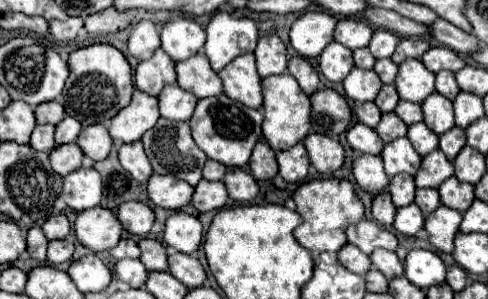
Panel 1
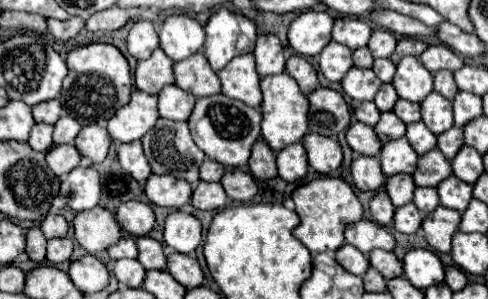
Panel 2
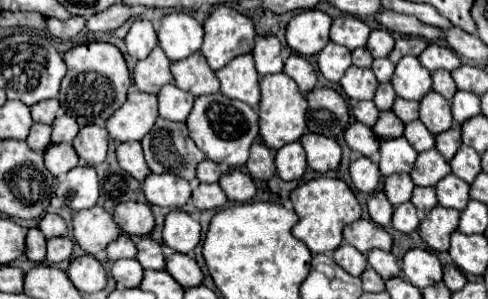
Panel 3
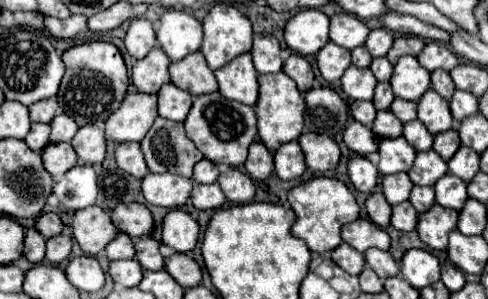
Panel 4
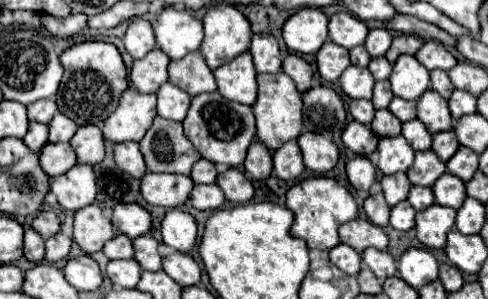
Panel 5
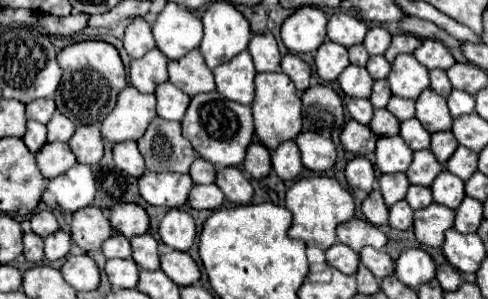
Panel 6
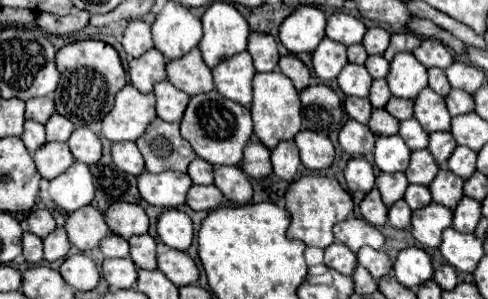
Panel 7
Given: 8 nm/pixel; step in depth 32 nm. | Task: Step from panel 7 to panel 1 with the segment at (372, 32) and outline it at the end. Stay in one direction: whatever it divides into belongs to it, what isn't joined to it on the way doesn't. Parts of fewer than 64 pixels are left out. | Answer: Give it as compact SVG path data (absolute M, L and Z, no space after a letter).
M374 30L374 36L372 36L368 48L374 58L390 58L396 50L398 40L400 38L388 30Z

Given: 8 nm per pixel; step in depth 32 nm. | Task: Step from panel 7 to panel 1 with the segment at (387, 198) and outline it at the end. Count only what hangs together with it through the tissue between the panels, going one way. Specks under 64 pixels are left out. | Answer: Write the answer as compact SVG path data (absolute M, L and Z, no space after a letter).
M400 174L400 176L390 178L388 192L390 192L396 208L402 208L402 206L408 206L410 202L414 202L414 190L416 190L416 184L414 184L412 176Z

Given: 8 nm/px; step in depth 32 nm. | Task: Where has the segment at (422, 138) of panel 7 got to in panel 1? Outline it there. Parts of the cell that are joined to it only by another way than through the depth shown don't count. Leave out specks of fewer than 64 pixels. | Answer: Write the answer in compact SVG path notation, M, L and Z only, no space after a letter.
M424 122L418 124L410 124L408 126L408 140L412 142L414 150L420 156L426 156L428 152L432 152L434 148L438 148L438 136L426 128Z

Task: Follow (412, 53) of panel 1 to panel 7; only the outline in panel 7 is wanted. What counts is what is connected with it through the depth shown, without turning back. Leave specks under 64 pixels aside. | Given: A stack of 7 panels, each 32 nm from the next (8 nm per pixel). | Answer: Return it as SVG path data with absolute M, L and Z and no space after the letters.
M398 32L398 34L392 34L390 38L390 46L386 48L384 52L384 58L388 62L392 62L394 54L398 52L412 52L412 48L416 48L416 44L420 44L420 38L414 34L414 32Z

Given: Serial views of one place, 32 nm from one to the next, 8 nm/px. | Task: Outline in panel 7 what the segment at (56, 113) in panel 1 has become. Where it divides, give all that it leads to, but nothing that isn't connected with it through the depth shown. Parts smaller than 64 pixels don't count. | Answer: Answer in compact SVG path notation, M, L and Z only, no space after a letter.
M36 98L26 102L26 118L46 124L54 112L54 102L50 98Z

